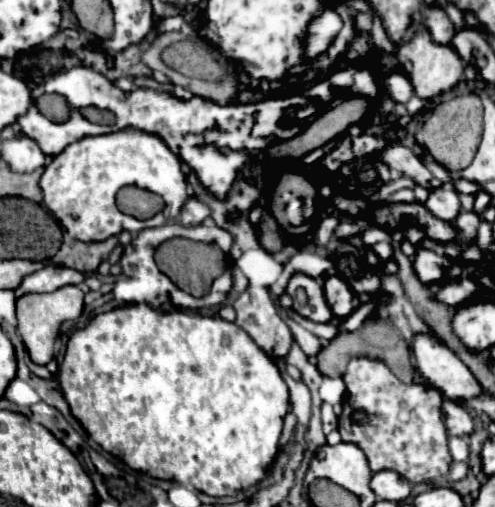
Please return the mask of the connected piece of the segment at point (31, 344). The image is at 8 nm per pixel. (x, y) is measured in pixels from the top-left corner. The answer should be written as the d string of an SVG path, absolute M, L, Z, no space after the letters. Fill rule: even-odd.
M62 286L50 294L26 294L16 302L18 334L22 336L34 364L48 364L54 358L54 342L58 338L60 324L76 320L84 308L84 292L78 286Z

